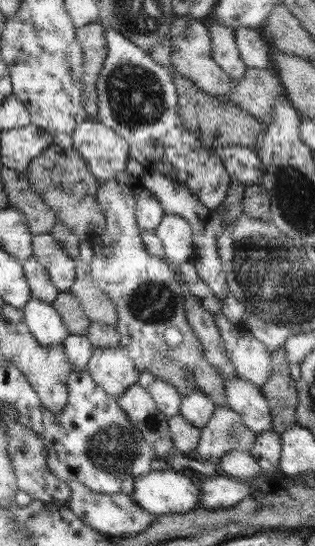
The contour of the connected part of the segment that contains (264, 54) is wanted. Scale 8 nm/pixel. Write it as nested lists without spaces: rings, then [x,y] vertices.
[[[239,28],[235,30],[235,34],[240,58],[247,67],[276,71],[274,68],[276,63],[271,56],[272,48],[264,42],[258,32],[253,29]]]

